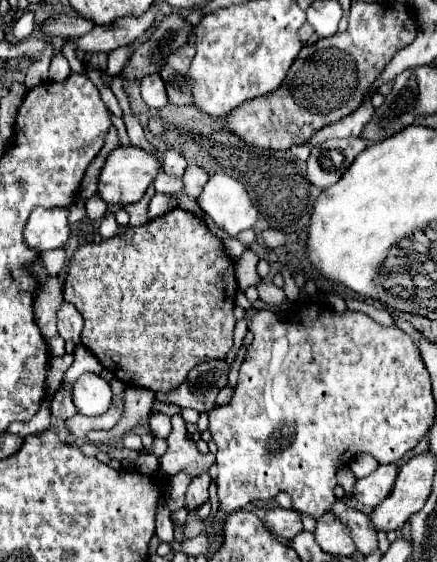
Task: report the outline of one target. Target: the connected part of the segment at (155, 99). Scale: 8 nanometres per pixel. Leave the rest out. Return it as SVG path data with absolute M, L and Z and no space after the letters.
M152 73L152 75L146 75L142 79L142 99L148 107L164 107L168 103L168 97L166 97L166 89L164 89L164 81L158 73Z

